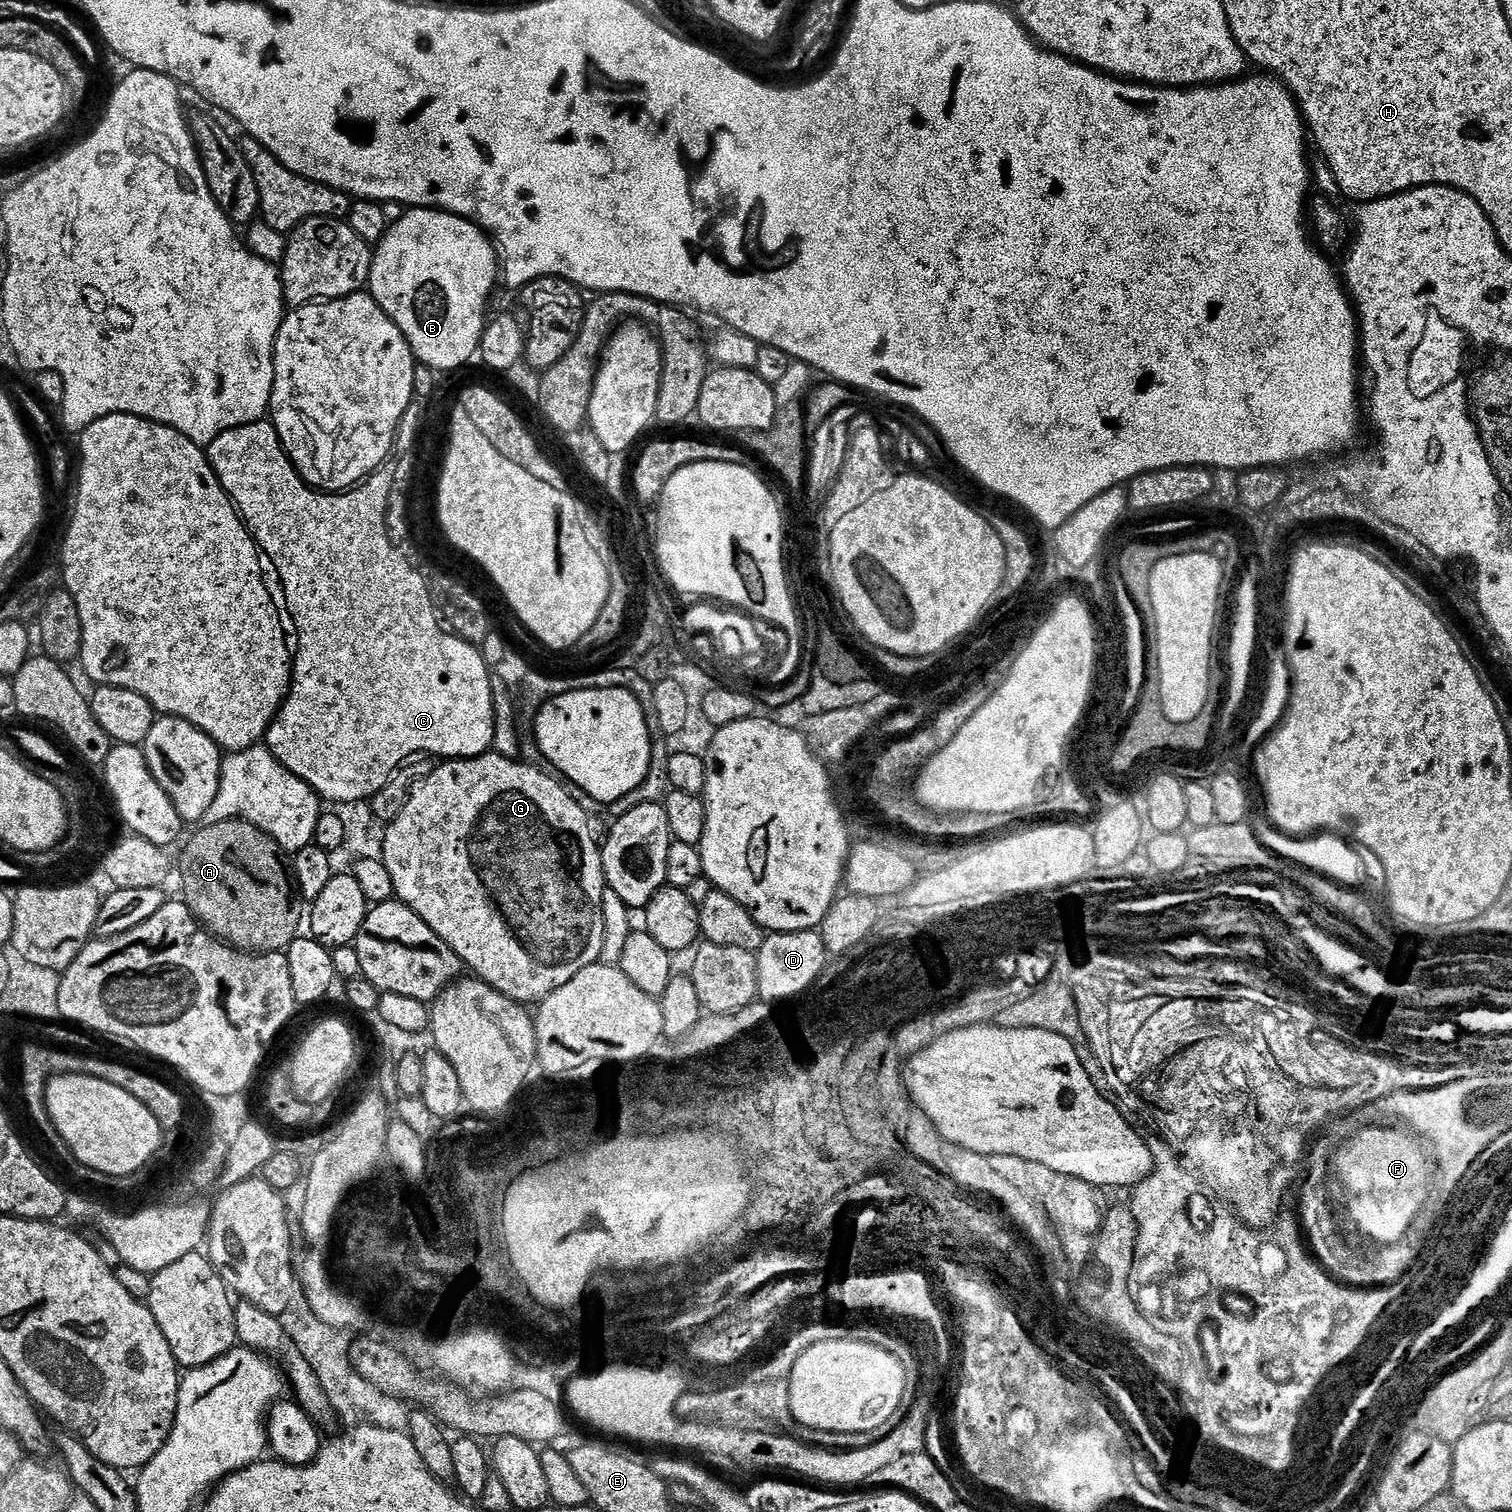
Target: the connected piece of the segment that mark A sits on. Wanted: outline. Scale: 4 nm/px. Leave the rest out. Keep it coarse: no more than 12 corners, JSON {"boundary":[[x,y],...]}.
{"boundary":[[237,818],[187,837],[183,903],[241,952],[284,952],[289,853]]}

